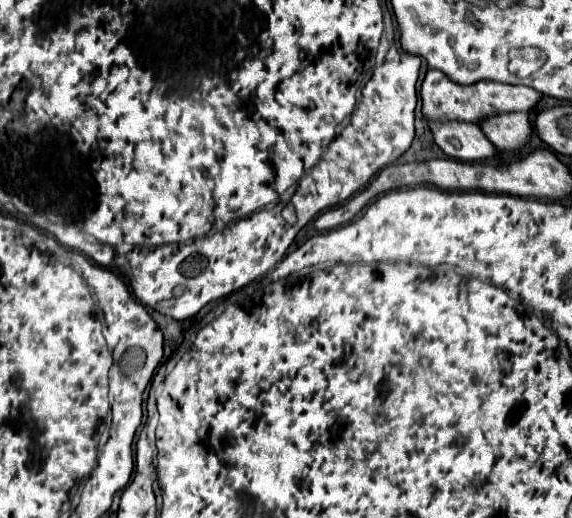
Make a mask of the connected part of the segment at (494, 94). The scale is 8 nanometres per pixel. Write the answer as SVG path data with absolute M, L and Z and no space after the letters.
M427 70L425 80L421 84L421 100L423 100L423 114L431 122L459 120L481 124L483 120L503 112L529 112L541 100L541 94L527 86L501 86L499 82L479 82L471 86L459 86L451 82L443 72Z

